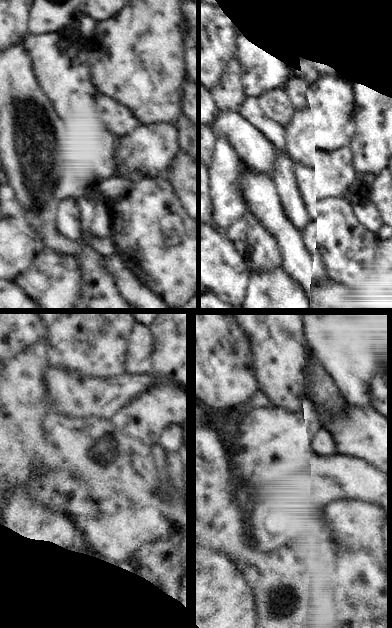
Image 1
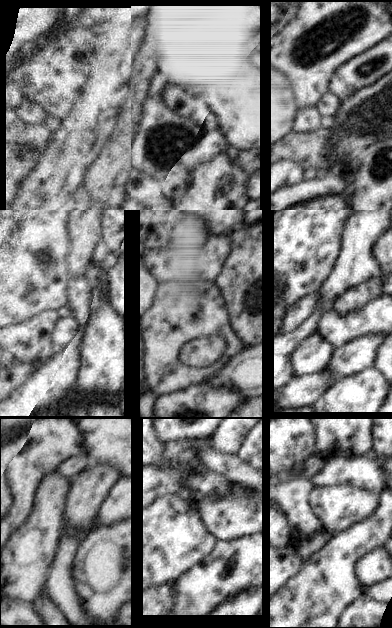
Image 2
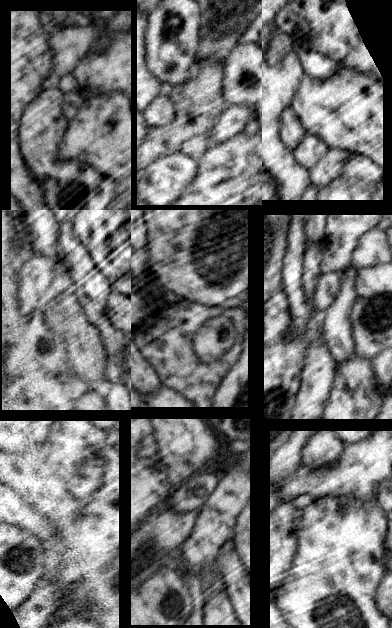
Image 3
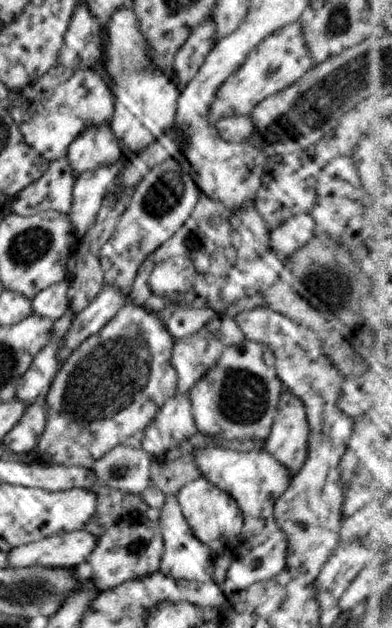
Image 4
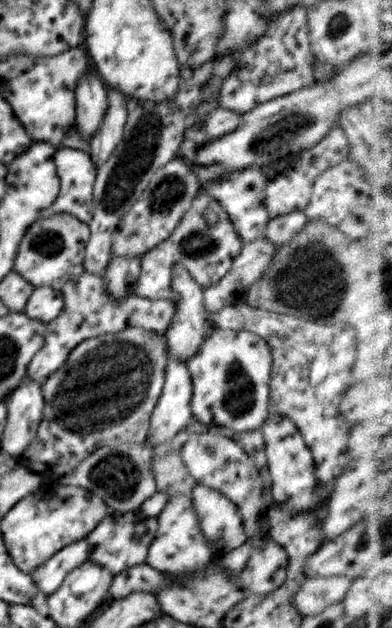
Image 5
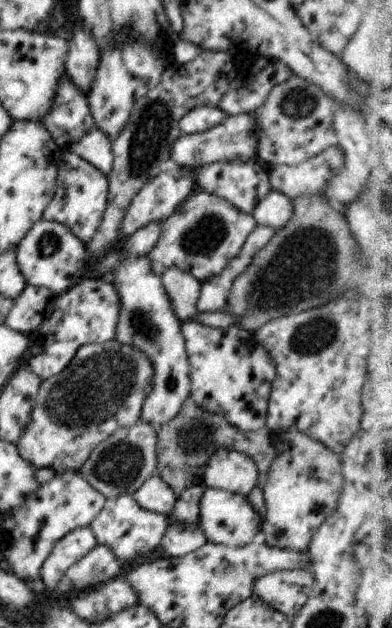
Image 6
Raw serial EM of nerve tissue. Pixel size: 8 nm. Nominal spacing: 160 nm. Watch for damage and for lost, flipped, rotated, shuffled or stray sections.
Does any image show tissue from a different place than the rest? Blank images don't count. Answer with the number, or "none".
none

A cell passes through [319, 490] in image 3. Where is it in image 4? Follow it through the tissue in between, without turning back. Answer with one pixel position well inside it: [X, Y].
[52, 112]

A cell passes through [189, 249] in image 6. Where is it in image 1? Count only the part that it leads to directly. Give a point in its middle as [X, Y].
[202, 355]

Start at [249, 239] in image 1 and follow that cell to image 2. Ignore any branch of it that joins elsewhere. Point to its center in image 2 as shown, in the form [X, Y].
[314, 352]

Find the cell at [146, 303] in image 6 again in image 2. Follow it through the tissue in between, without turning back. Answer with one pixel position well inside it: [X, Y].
[285, 172]

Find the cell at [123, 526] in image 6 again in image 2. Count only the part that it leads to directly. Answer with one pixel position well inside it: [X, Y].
[362, 70]

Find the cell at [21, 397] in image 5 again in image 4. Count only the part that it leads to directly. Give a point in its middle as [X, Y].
[24, 437]

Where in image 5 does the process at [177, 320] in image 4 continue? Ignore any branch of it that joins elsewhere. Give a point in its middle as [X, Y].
[89, 311]

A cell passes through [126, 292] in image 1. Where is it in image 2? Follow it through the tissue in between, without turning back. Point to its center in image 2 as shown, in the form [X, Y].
[208, 261]

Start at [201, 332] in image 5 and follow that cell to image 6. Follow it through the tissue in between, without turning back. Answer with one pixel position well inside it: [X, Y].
[183, 289]

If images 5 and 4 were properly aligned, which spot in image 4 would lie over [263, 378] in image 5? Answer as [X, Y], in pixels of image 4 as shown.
[267, 381]

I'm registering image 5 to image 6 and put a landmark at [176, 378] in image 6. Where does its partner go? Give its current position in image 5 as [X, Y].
[180, 379]

